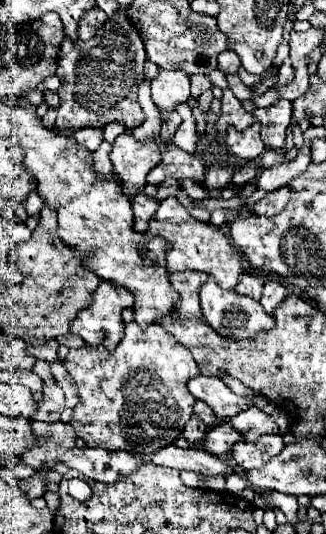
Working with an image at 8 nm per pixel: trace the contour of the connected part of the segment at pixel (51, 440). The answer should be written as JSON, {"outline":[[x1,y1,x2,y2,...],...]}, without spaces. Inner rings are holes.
{"outline":[[31,419,31,429,37,439,37,455,33,455,33,449,29,449,21,455,21,459,35,471,49,471,65,451,75,447,77,435,69,423,43,423]]}

